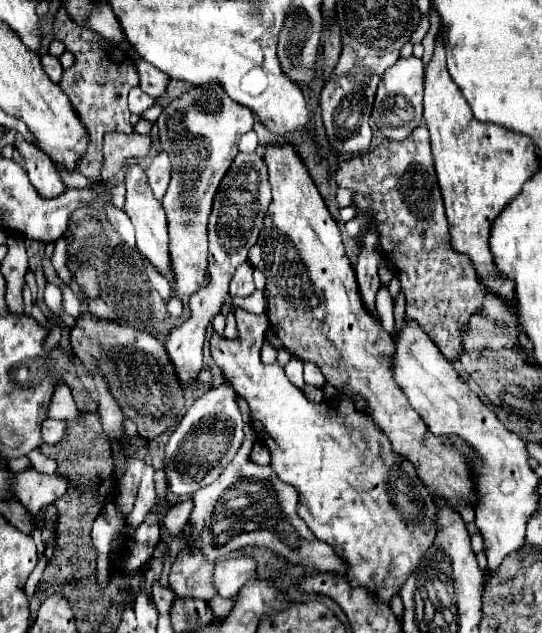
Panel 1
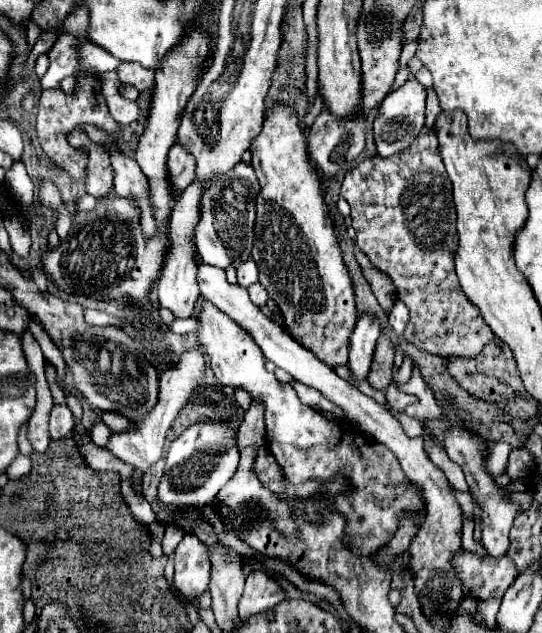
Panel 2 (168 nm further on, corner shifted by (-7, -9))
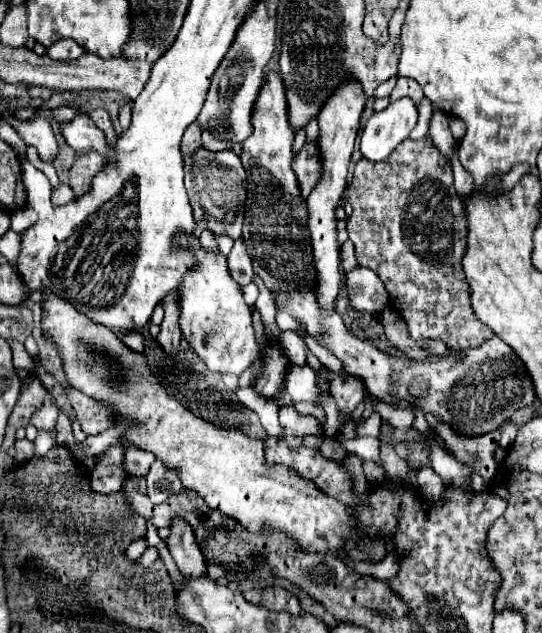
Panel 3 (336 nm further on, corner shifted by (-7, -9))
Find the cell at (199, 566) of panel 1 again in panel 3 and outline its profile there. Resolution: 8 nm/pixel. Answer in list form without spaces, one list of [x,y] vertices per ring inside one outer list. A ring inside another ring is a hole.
[[[178,517],[172,519],[170,535],[164,541],[166,541],[168,551],[174,557],[180,573],[184,573],[186,577],[206,573],[204,555],[196,543],[192,527],[184,519],[178,519]]]

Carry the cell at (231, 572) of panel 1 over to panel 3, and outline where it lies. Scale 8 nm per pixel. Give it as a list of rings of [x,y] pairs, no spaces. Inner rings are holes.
[[[268,587],[264,591],[260,591],[260,589],[258,591],[246,591],[244,597],[250,603],[256,603],[256,605],[260,603],[260,607],[264,607],[268,611],[286,611],[292,617],[302,613],[300,601],[290,591],[286,591],[282,587]]]

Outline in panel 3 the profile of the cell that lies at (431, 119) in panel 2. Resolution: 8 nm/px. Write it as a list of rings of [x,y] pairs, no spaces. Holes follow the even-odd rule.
[[[454,153],[454,157],[452,157],[452,167],[454,167],[456,191],[458,191],[458,195],[464,199],[464,195],[470,195],[470,187],[474,187],[474,183],[472,183],[472,175],[462,167],[462,163],[458,161],[456,153]]]

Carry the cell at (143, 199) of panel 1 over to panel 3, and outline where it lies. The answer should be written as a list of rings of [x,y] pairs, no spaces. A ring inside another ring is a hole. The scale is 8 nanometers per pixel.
[[[76,115],[72,121],[60,123],[58,127],[60,127],[60,131],[62,131],[62,137],[66,139],[66,143],[68,143],[74,151],[82,153],[82,151],[94,149],[94,151],[102,153],[106,161],[112,159],[114,149],[106,143],[102,129],[98,129],[88,115]]]

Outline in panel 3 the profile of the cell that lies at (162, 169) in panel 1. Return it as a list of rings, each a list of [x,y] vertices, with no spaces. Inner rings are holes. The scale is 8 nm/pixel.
[[[194,121],[188,129],[186,129],[186,133],[184,133],[184,139],[182,139],[182,157],[188,157],[188,155],[192,155],[200,145],[202,145],[202,141],[200,141],[200,125]]]

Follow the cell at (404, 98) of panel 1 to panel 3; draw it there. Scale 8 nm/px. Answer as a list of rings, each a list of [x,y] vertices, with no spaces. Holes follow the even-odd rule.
[[[404,97],[404,99],[398,99],[398,101],[390,103],[384,111],[374,113],[366,121],[366,125],[362,129],[362,135],[360,135],[360,151],[362,151],[362,155],[366,159],[370,159],[370,161],[384,161],[396,149],[396,145],[400,145],[410,135],[414,125],[416,125],[416,105],[414,105],[412,99]]]

